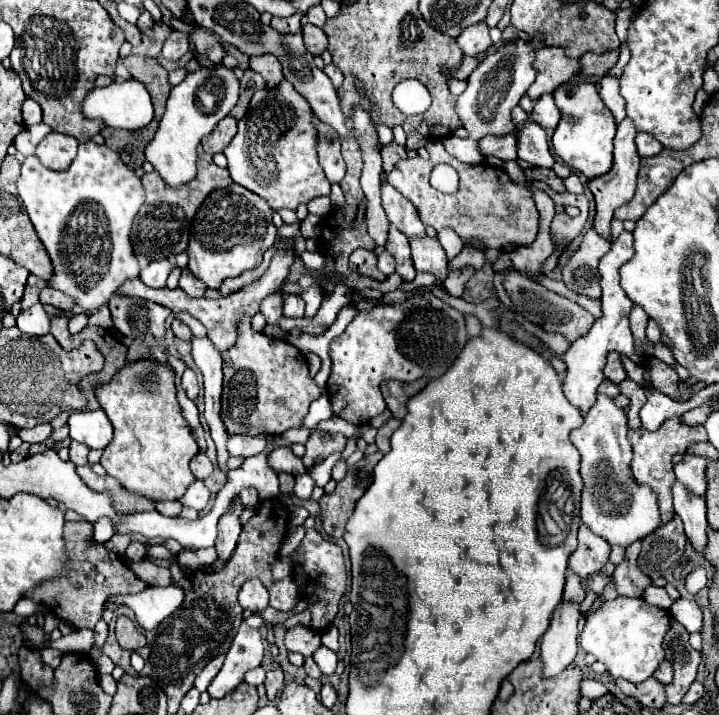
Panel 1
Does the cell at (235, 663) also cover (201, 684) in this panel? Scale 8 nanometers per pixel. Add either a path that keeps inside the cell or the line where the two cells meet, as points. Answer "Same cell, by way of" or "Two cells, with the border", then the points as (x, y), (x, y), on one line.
Two cells, with the border (207, 691), (212, 679), (218, 675), (224, 664), (225, 654)

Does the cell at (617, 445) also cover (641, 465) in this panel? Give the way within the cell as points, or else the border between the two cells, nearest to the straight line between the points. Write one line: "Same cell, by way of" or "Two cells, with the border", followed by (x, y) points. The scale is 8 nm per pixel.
Two cells, with the border (629, 430), (627, 436), (630, 440), (633, 451), (631, 470), (634, 479), (640, 485), (647, 485), (657, 495), (657, 504), (660, 512), (659, 527)

